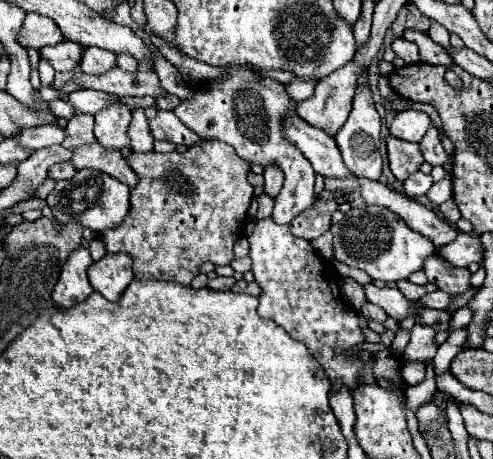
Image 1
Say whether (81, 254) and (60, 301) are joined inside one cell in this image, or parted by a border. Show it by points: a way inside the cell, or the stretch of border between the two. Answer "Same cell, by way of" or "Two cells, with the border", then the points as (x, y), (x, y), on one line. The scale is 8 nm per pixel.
Same cell, by way of (73, 273), (65, 297)

